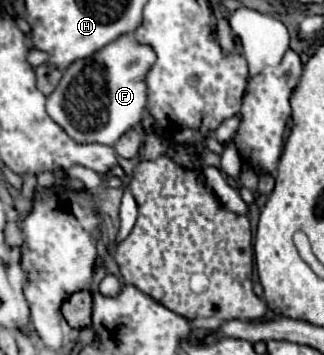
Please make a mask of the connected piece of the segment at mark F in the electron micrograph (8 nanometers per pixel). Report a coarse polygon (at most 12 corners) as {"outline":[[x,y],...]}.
{"outline":[[125,33],[47,97],[79,143],[117,143],[147,105],[151,45]]}

